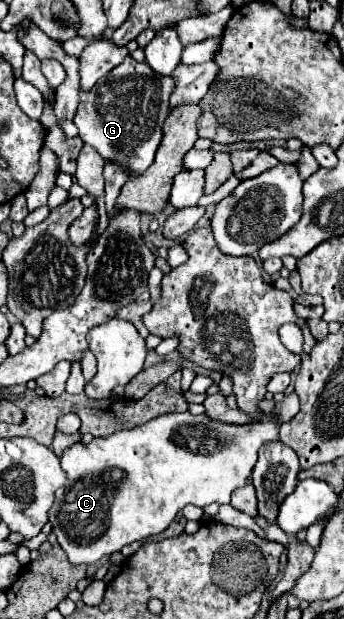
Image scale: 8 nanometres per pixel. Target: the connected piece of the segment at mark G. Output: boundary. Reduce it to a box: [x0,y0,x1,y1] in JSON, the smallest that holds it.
[74,55,174,173]

